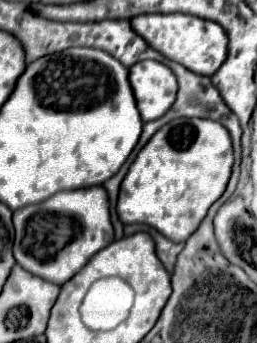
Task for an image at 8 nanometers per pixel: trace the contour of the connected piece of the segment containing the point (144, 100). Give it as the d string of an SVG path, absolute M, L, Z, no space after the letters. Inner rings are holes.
M142 60L142 62L136 62L134 66L130 66L130 84L134 86L134 96L136 96L138 110L140 110L144 122L158 120L160 116L164 116L170 110L170 106L174 104L176 94L178 94L176 76L172 74L172 70L168 66L156 62L156 60Z

